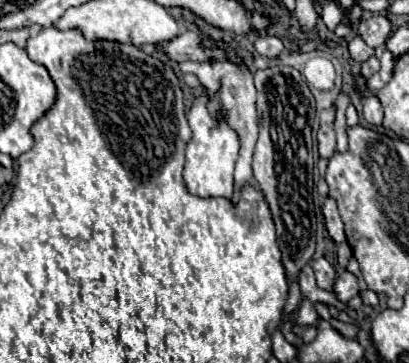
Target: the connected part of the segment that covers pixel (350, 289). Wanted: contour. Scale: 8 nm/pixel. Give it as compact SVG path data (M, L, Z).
M345 269L345 271L337 277L337 281L335 281L335 295L337 295L339 301L347 303L347 301L351 301L357 293L359 293L357 277Z

